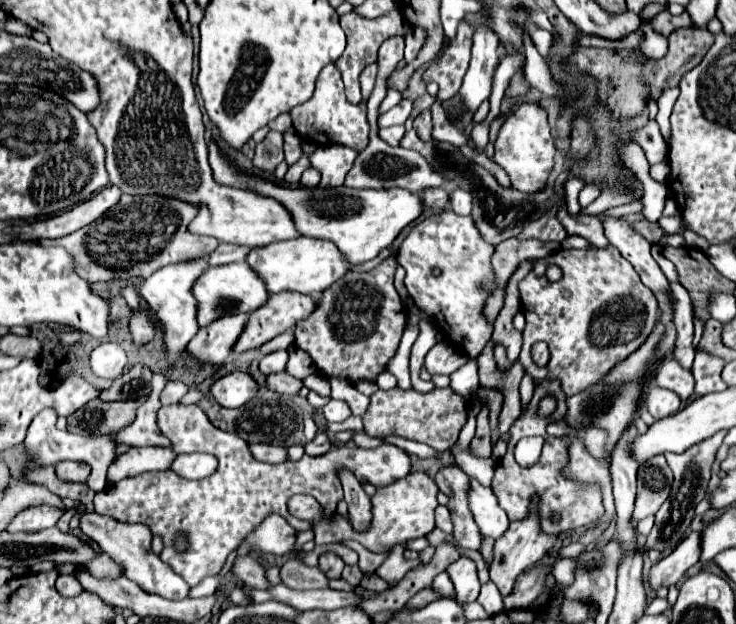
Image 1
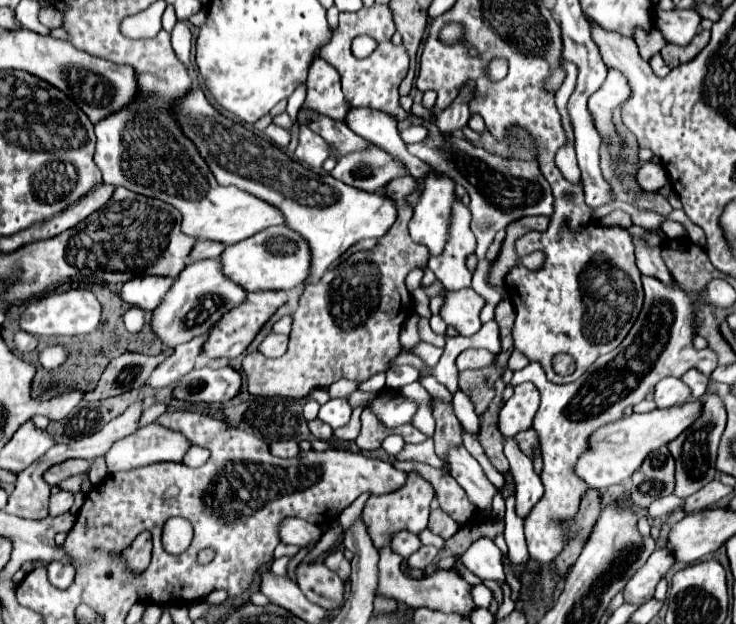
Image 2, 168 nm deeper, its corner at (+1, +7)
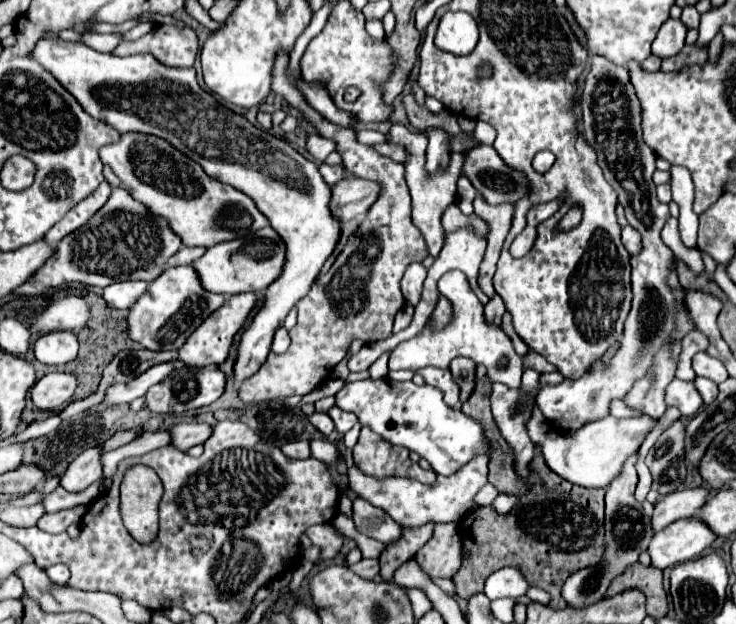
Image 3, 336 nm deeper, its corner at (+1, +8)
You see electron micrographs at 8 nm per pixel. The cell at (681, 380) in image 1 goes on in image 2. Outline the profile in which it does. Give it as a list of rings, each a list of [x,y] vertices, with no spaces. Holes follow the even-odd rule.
[[[690,369],[688,373],[682,375],[682,381],[692,389],[692,399],[702,399],[706,395],[706,387],[708,387],[710,377],[698,369]]]

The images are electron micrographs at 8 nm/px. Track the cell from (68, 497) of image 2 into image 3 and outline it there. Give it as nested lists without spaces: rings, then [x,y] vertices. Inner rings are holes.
[[[96,448],[84,450],[64,472],[60,486],[68,492],[82,492],[90,484],[102,478],[102,464],[100,464],[100,452]]]

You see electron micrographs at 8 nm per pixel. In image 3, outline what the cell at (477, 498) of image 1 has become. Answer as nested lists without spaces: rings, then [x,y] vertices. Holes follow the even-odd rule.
[[[388,378],[348,382],[336,394],[336,404],[346,412],[354,412],[360,424],[370,426],[386,442],[406,446],[426,458],[442,476],[452,476],[476,454],[483,453],[489,458],[492,454],[480,422],[464,412],[450,410],[442,400],[442,392],[428,384],[416,386],[414,382],[394,382]]]

